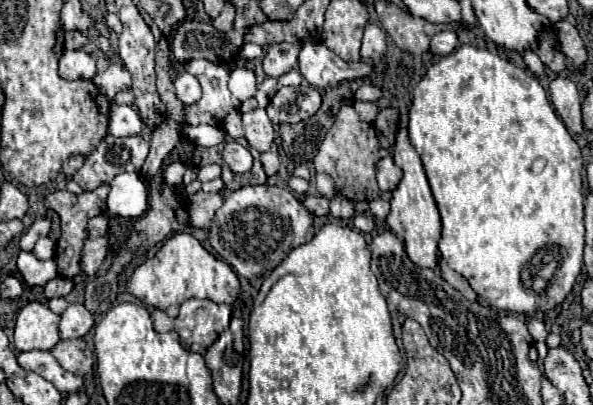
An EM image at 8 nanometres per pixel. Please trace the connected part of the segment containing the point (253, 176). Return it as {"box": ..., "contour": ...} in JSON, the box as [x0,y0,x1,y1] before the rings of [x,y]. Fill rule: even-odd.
{"box":[233,147,267,189],"contour":[[[250,147],[251,155],[253,155],[253,167],[249,173],[243,173],[241,175],[241,183],[233,183],[233,189],[241,189],[245,185],[263,185],[267,183],[267,175],[261,167],[261,161],[259,161],[259,151]]]}

